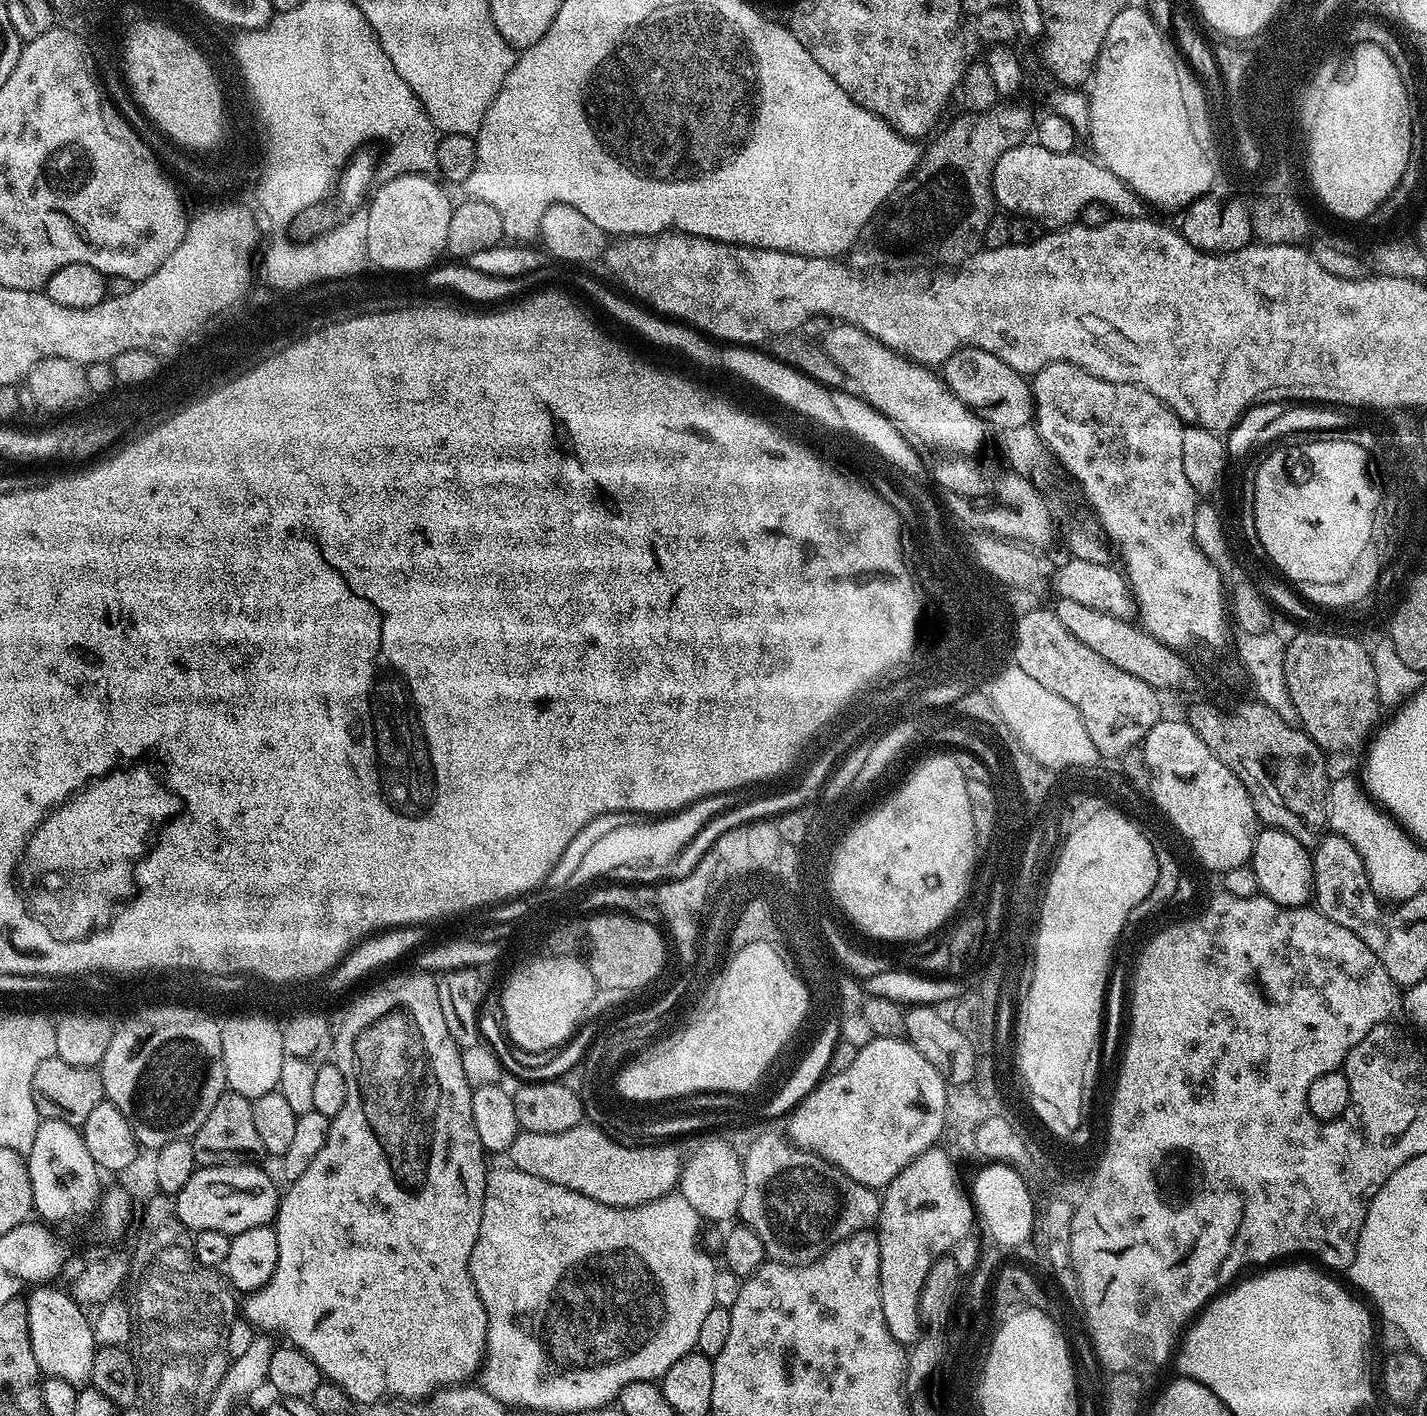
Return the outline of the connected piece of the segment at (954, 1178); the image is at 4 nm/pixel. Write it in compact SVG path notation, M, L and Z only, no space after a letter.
M927 1148L882 1190L880 1215L874 1231L880 1255L882 1318L899 1344L912 1346L921 1337L918 1322L919 1294L933 1262L952 1251L958 1238L973 1231L973 1199L960 1181L956 1164L940 1149Z

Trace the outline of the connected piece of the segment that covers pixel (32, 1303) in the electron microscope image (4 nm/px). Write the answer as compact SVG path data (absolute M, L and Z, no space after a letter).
M56 1286L33 1287L26 1296L34 1358L38 1358L38 1366L45 1377L77 1386L87 1385L92 1378L94 1354L98 1347L93 1321L65 1289L63 1292L52 1287Z

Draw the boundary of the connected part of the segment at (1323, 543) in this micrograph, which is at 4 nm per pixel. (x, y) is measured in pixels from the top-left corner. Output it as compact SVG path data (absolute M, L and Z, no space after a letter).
M1346 441L1310 442L1306 446L1285 446L1277 452L1272 452L1264 461L1256 464L1256 489L1253 491L1254 518L1256 519L1256 530L1258 538L1261 539L1265 552L1273 560L1273 566L1277 571L1287 578L1294 579L1297 585L1302 585L1310 580L1333 579L1342 570L1346 570L1356 560L1356 552L1364 548L1366 539L1366 526L1371 521L1372 492L1364 481L1364 460L1358 458L1358 450Z

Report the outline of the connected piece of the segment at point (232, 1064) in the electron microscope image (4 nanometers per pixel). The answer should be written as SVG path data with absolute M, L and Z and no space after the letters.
M272 1018L228 1022L228 1028L224 1028L224 1045L222 1045L228 1088L251 1101L262 1098L262 1094L277 1091L284 1057L283 1037L282 1028L276 1025Z

